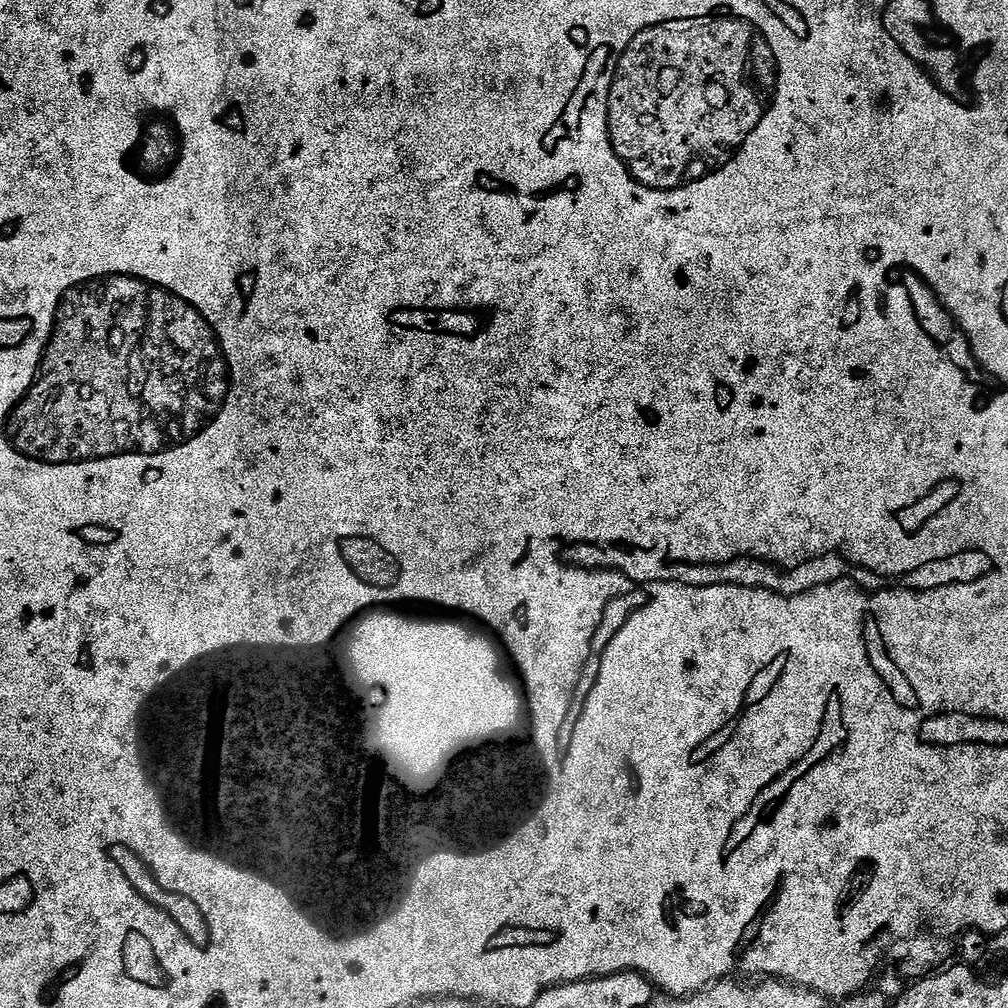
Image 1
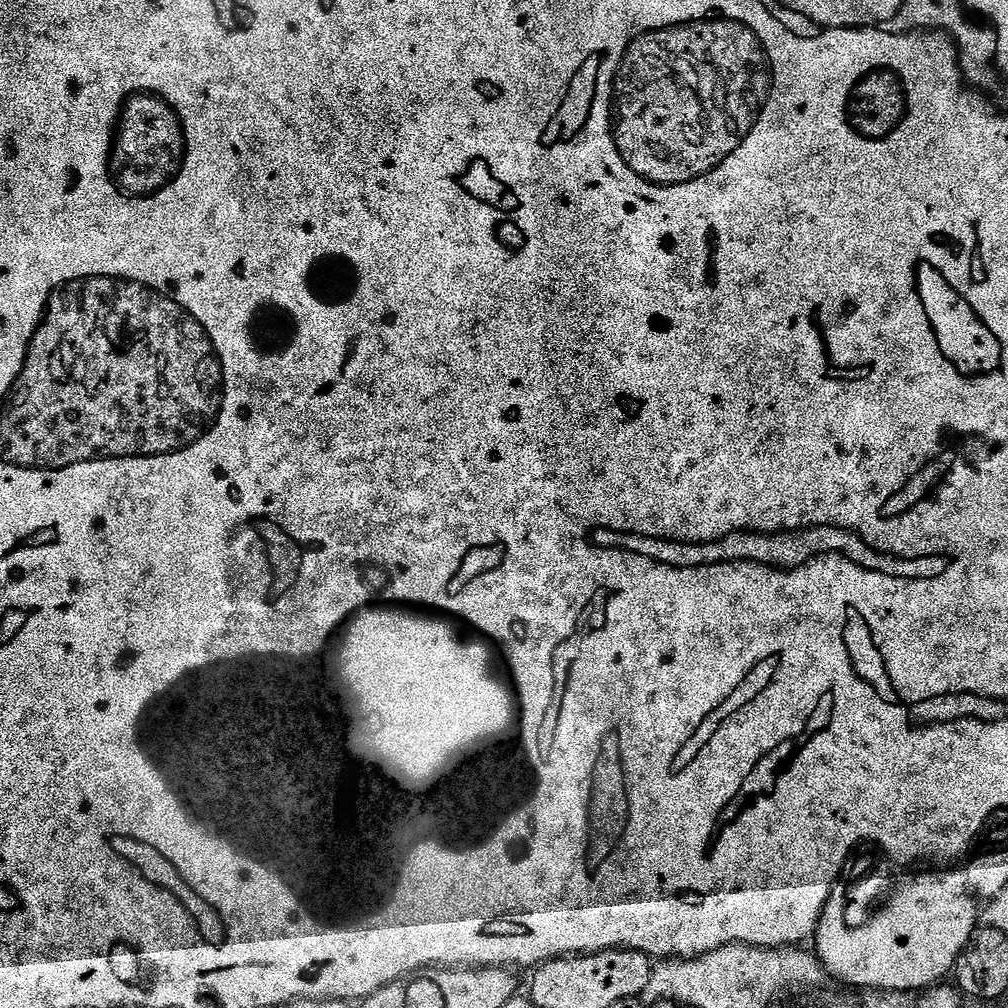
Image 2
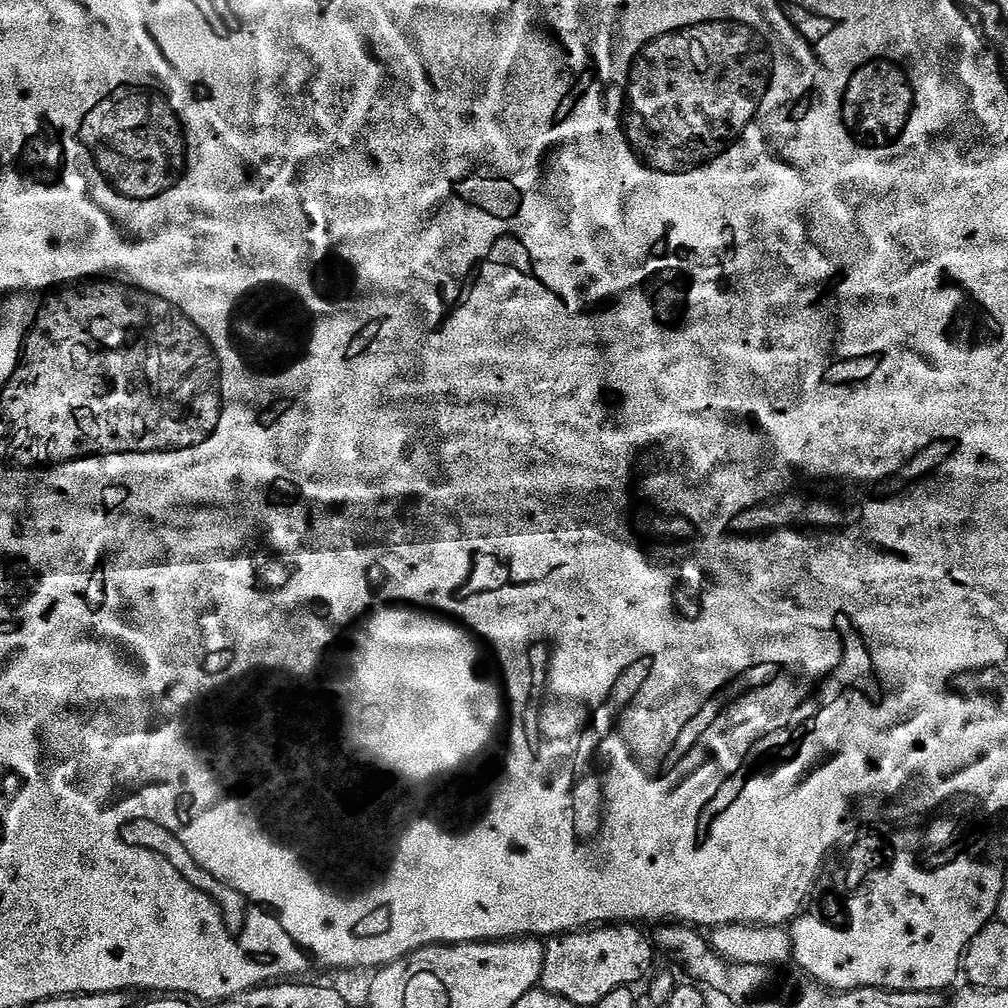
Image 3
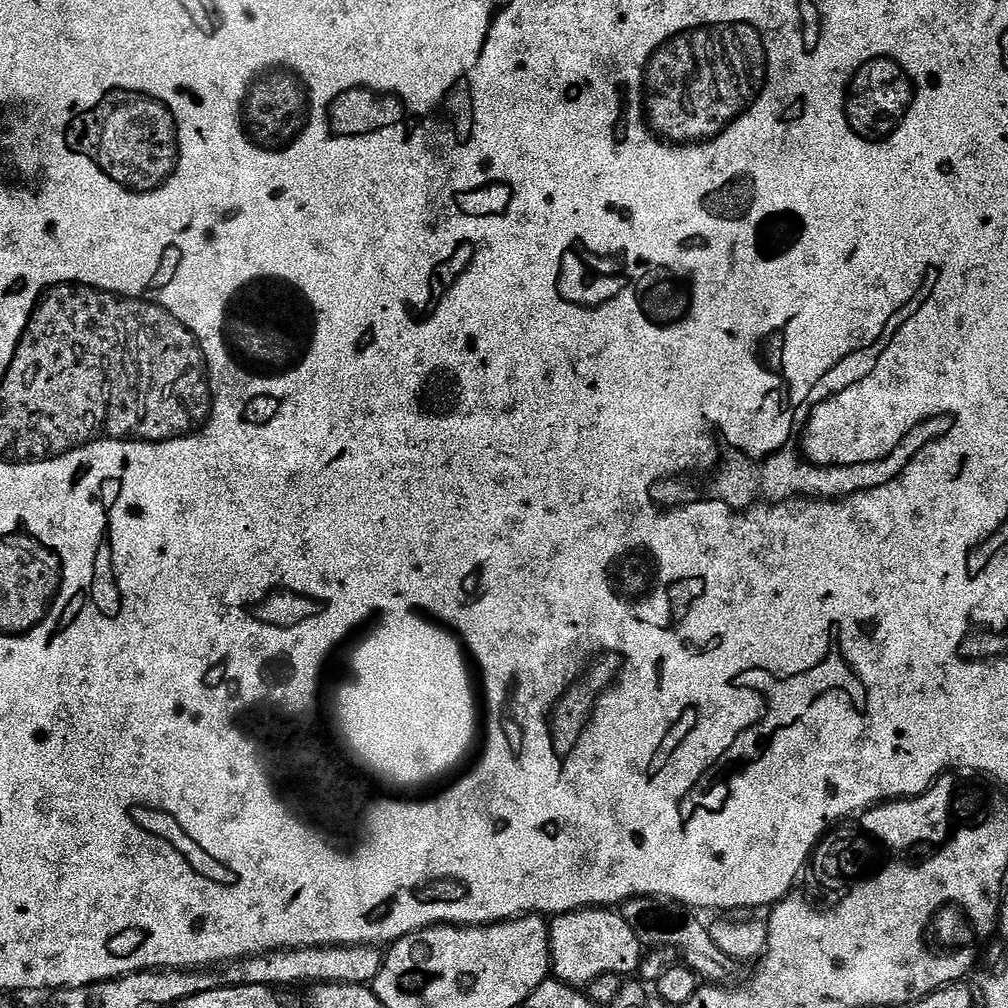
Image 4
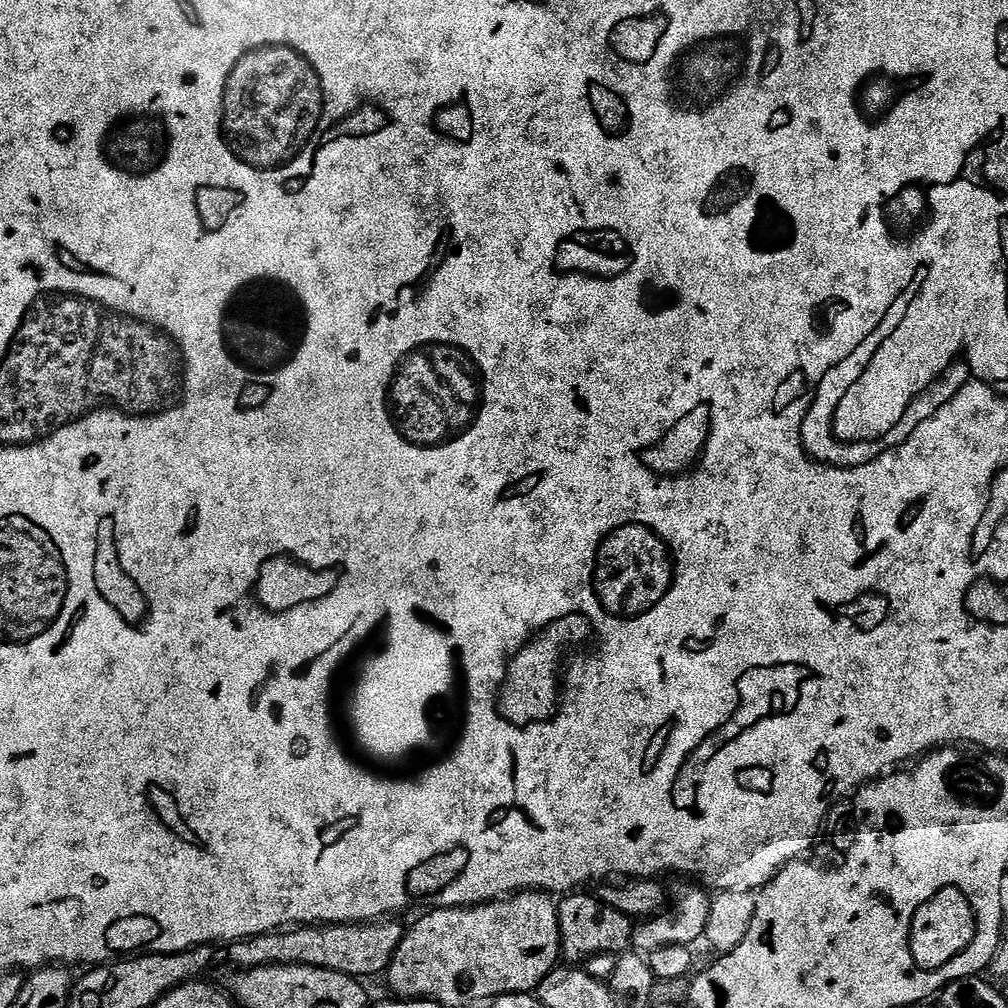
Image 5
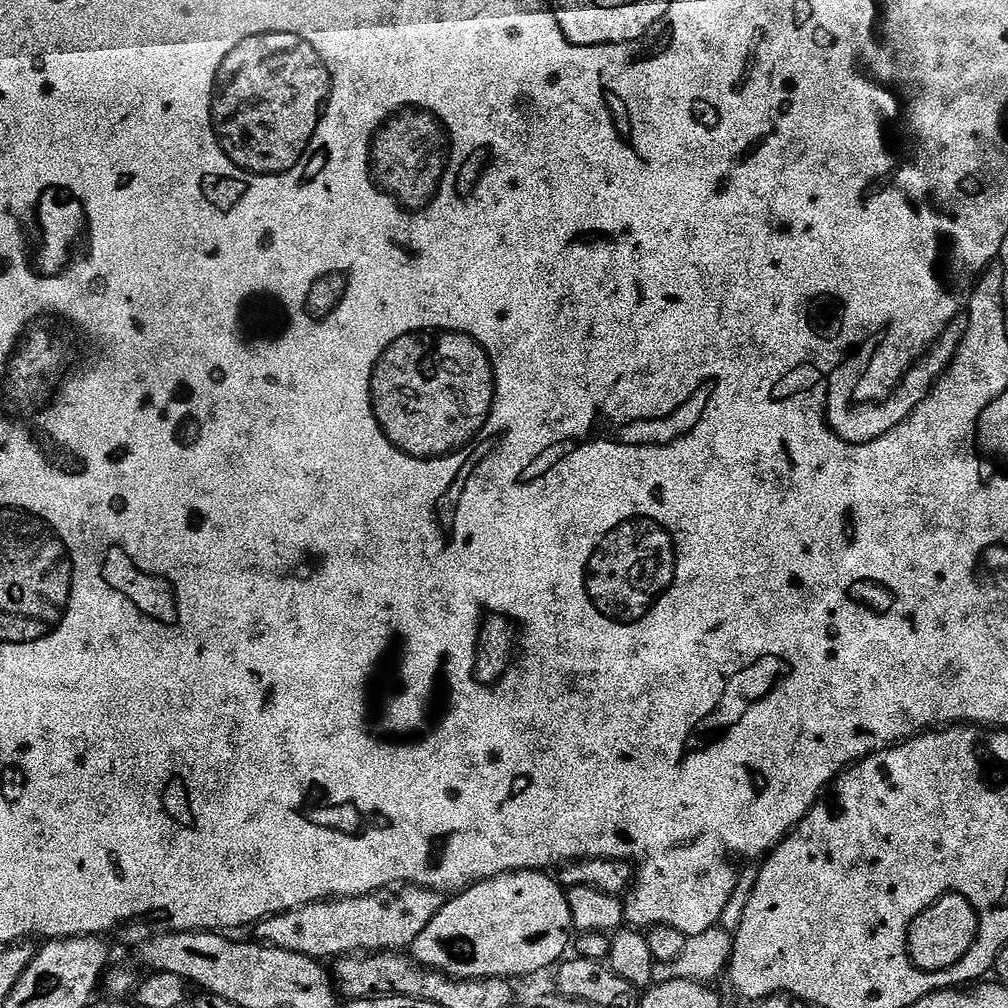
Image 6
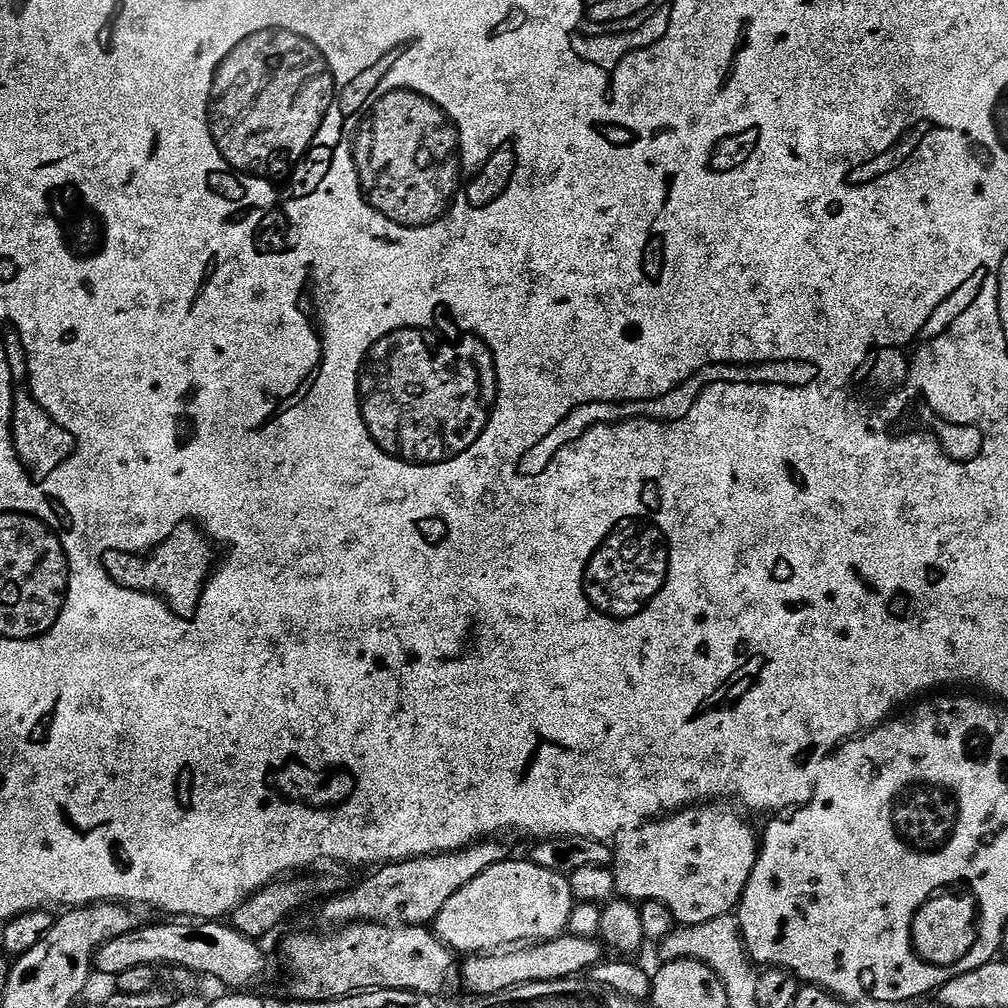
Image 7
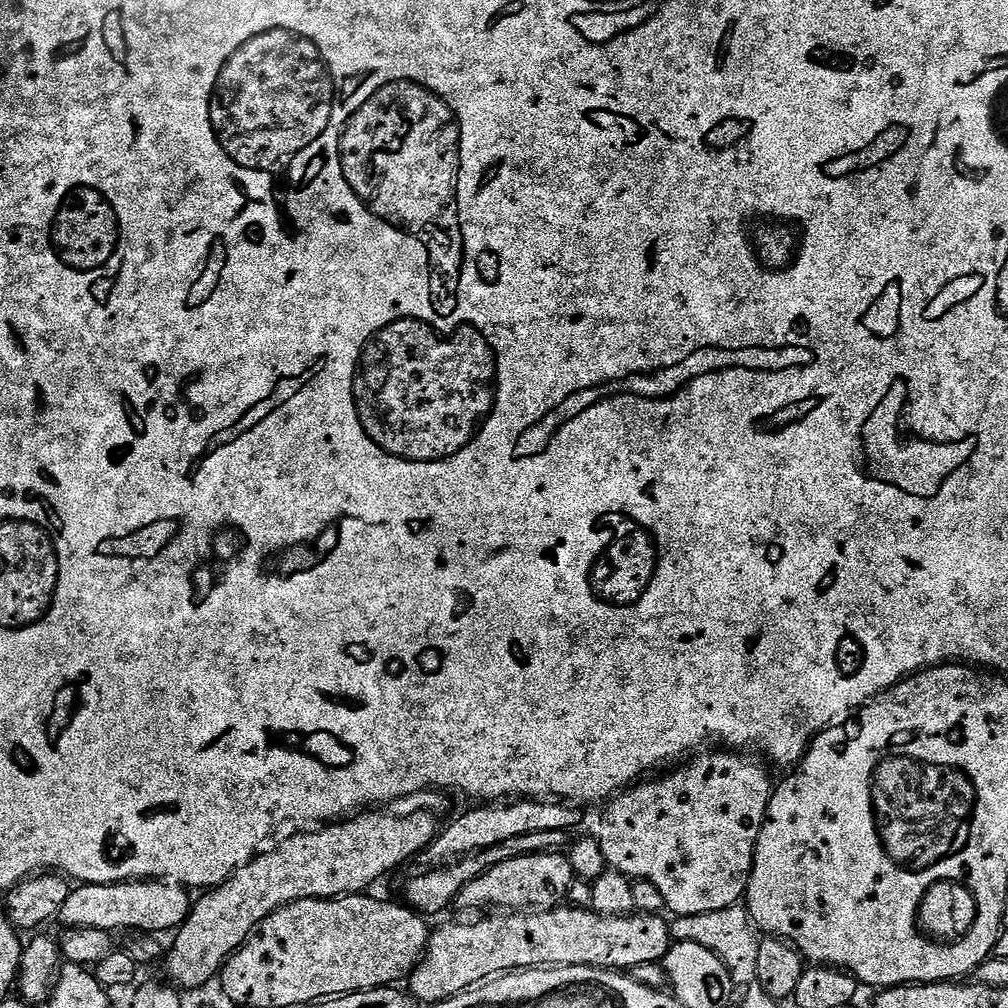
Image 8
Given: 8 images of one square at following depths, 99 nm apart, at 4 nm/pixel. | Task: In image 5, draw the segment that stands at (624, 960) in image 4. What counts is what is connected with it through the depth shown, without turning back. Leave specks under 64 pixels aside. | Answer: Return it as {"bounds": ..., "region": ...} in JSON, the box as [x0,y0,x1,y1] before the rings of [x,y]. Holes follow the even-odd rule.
{"bounds":[558,894,633,962],"region":[[[584,894],[565,895],[558,904],[560,950],[563,959],[568,962],[585,962],[594,955],[627,953],[632,943],[633,918],[610,906],[599,895],[580,895]]]}

